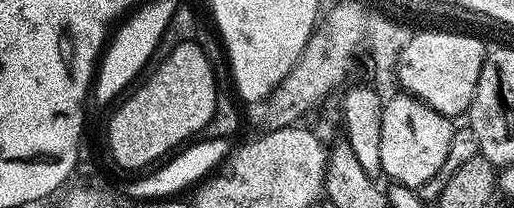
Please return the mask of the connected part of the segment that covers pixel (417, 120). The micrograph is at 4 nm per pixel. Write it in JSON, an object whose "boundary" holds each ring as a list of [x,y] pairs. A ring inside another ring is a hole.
{"boundary":[[[399,91],[396,97],[387,97],[381,115],[381,167],[384,174],[395,173],[394,180],[398,184],[418,190],[441,171],[455,130],[452,118],[441,115],[406,91]]]}

